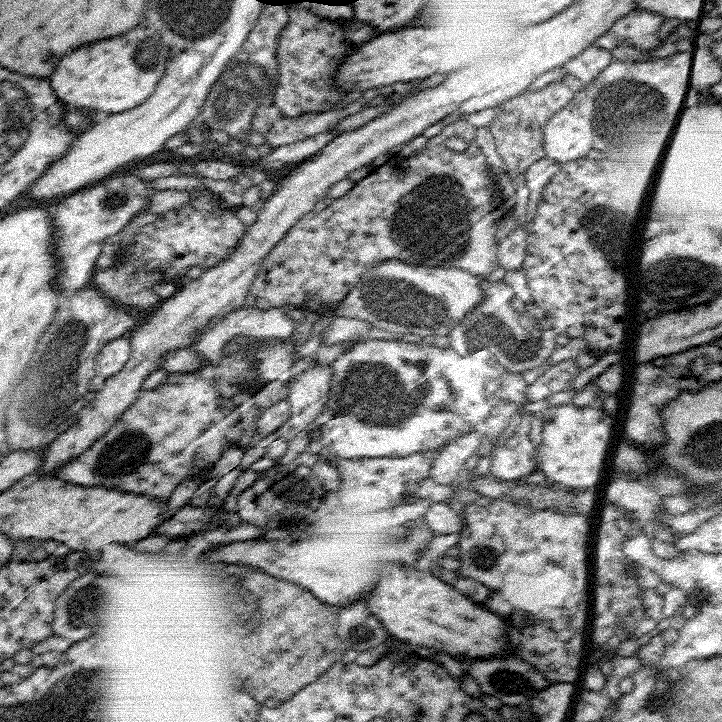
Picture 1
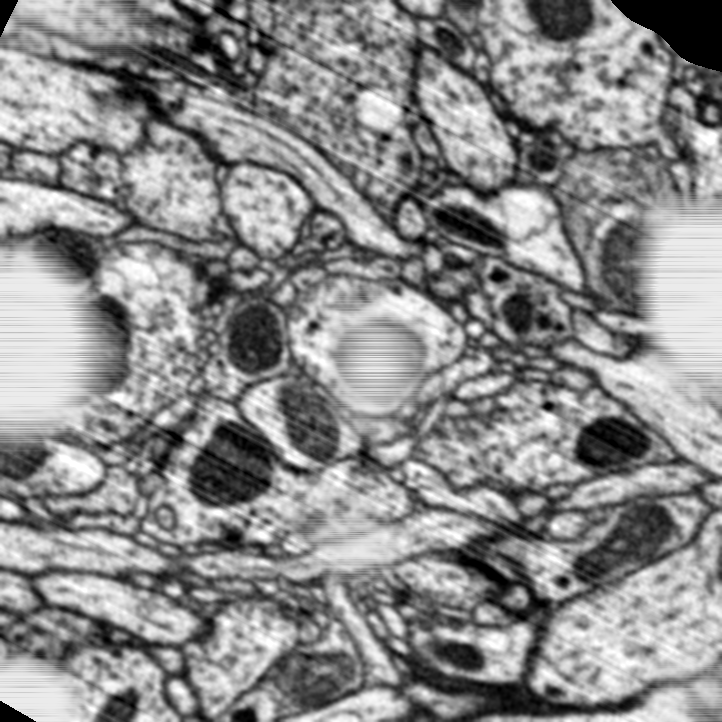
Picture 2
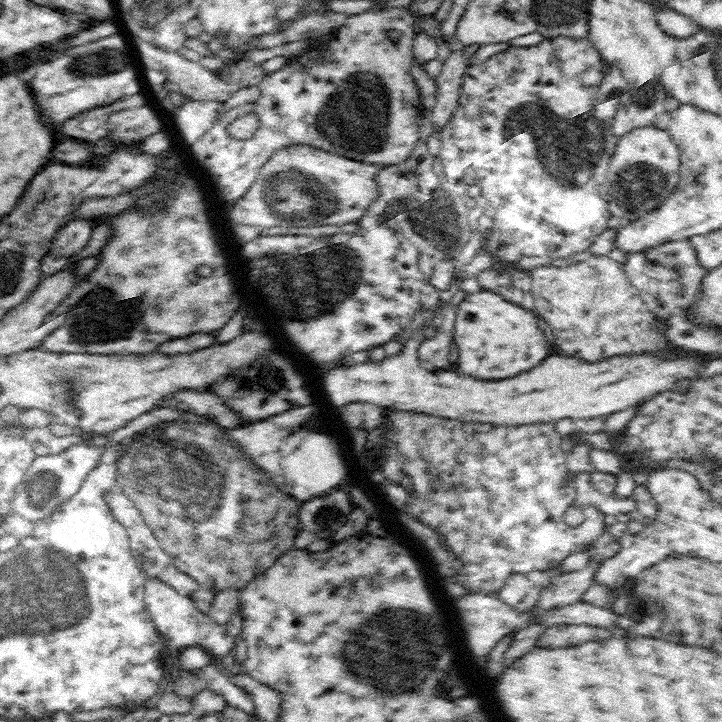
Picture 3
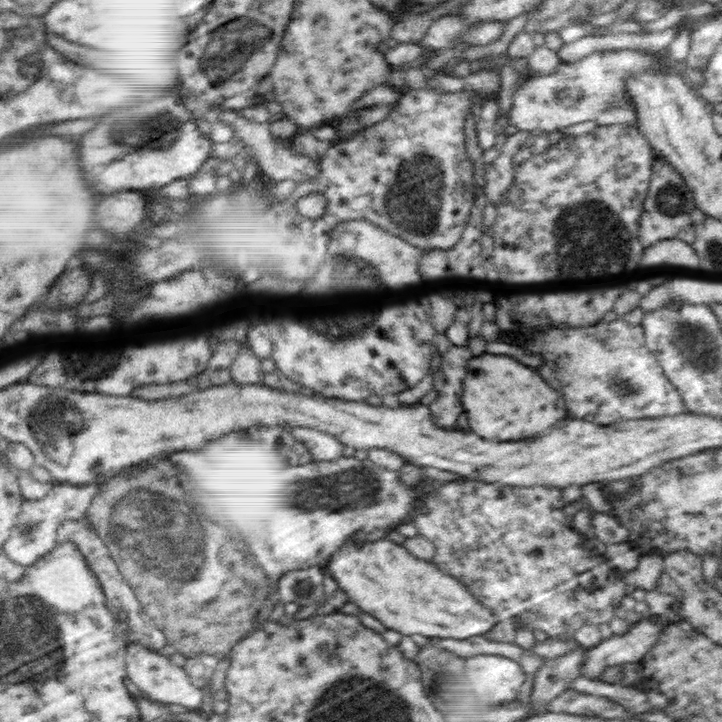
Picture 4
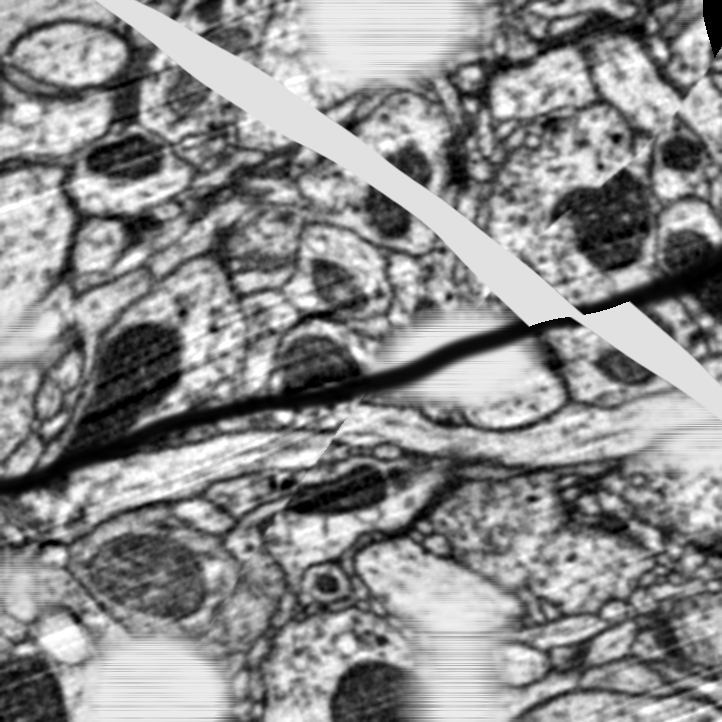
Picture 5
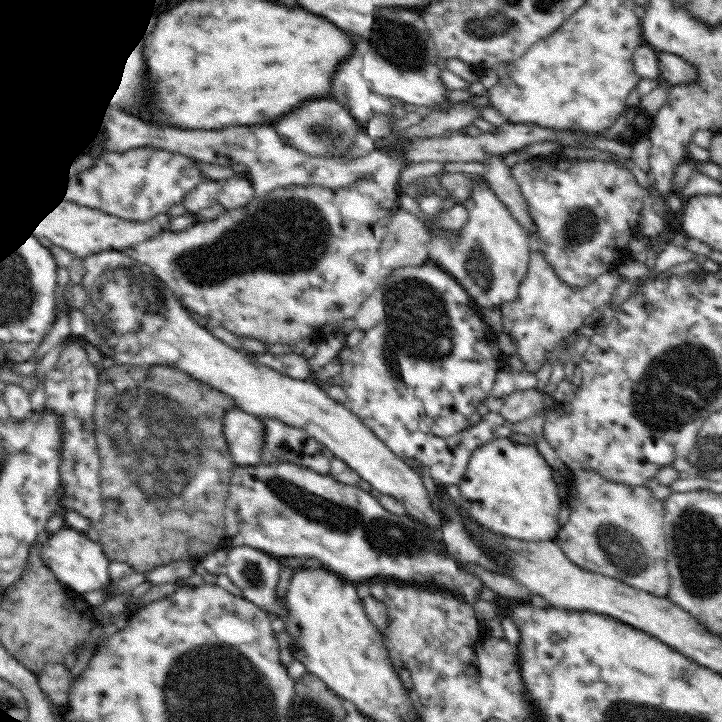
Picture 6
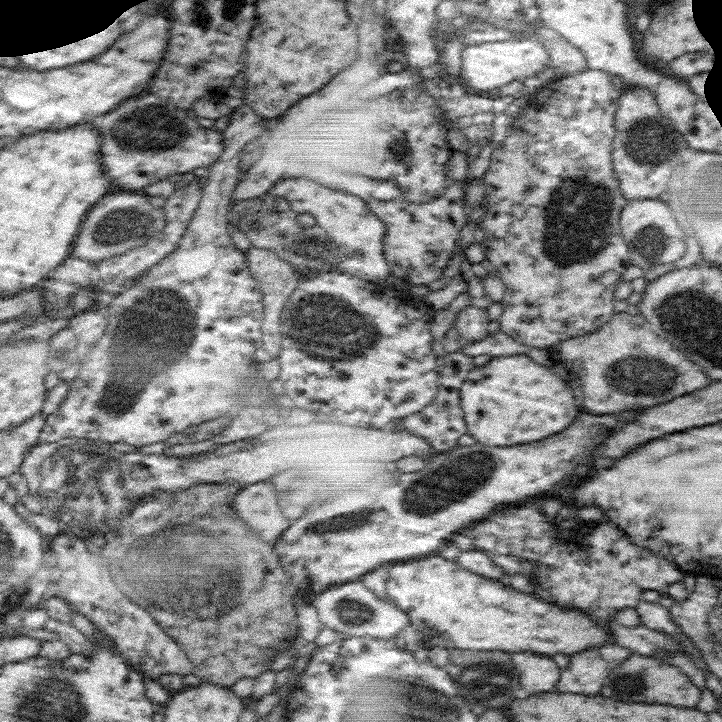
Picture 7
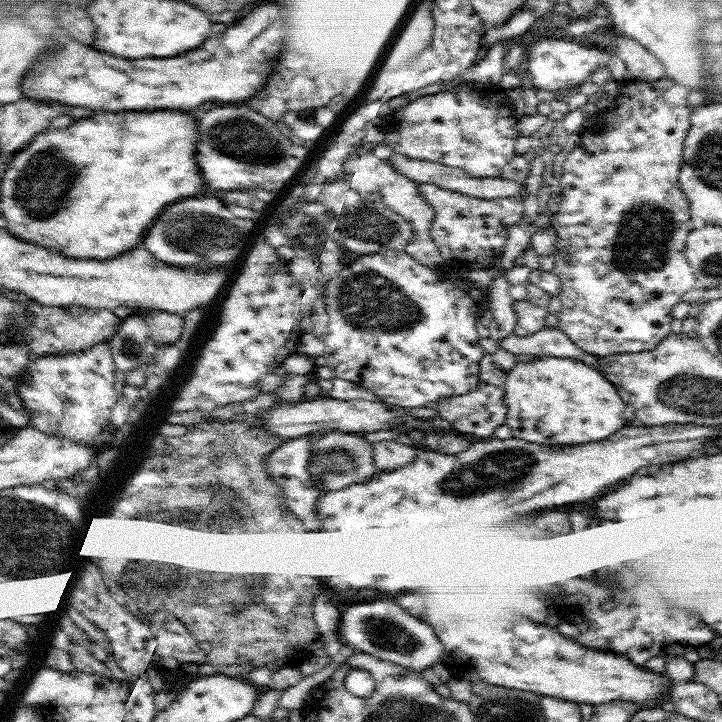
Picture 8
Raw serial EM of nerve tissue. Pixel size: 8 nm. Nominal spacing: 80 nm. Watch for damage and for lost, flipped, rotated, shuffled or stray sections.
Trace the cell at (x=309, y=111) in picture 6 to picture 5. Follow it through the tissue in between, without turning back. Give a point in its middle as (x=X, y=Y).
(x=98, y=245)

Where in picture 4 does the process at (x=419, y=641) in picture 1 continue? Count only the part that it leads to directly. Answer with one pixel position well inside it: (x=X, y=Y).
(x=411, y=596)

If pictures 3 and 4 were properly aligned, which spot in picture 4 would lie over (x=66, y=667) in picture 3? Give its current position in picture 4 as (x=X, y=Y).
(x=40, y=717)

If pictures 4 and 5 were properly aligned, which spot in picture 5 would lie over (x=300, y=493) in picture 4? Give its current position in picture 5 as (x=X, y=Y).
(x=307, y=493)

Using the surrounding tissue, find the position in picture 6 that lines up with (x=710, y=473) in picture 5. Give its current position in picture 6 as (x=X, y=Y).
(x=612, y=674)

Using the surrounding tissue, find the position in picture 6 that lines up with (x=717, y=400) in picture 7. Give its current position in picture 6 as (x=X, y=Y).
(x=668, y=618)

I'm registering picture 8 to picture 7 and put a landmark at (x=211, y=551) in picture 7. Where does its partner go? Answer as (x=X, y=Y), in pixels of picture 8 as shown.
(x=225, y=506)

